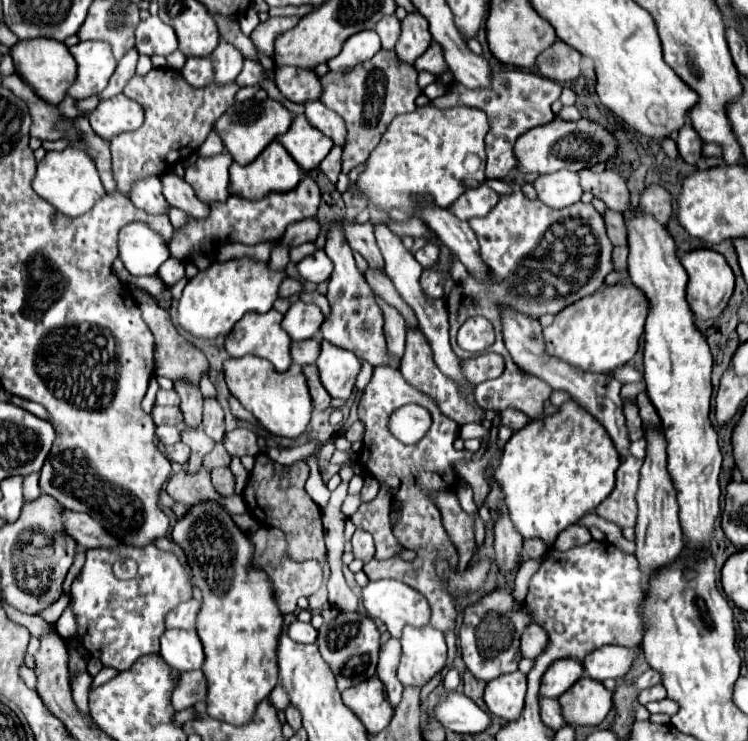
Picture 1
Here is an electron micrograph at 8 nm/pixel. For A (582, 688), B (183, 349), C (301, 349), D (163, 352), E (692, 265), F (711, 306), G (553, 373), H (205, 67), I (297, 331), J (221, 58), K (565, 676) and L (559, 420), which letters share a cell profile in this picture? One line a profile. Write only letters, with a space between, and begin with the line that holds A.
A
B D
C
E F
G
H
I
J
K
L

